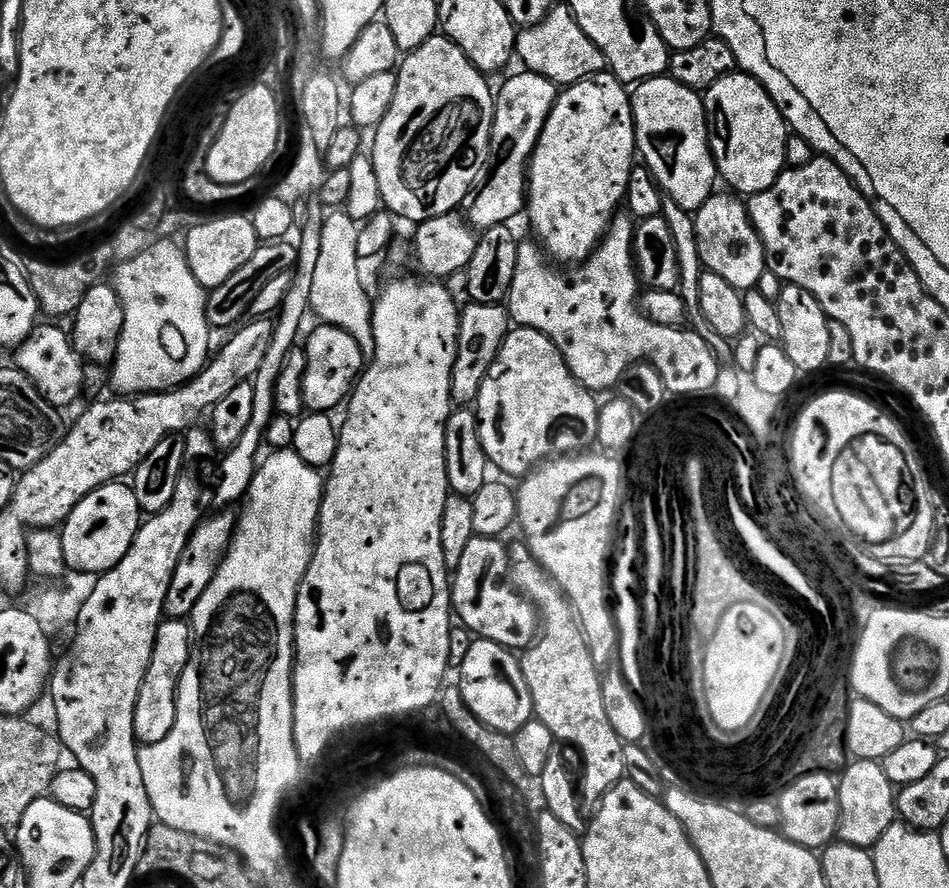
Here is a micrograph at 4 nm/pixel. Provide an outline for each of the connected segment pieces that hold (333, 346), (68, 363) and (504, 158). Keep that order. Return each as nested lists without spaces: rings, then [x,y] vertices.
[[[321,323],[308,336],[308,345],[303,345],[306,354],[306,374],[302,382],[302,394],[304,395],[304,407],[309,413],[335,413],[335,408],[345,403],[360,379],[361,372],[366,367],[366,354],[354,342],[354,338],[346,330],[342,330],[333,324]]]
[[[44,322],[27,336],[24,343],[15,349],[15,367],[25,372],[30,382],[57,410],[65,410],[77,399],[81,399],[84,391],[83,368],[85,361],[76,353],[72,337],[67,331],[55,328],[55,323]]]
[[[520,70],[517,76],[510,77],[501,88],[498,88],[495,93],[496,109],[488,161],[482,174],[478,174],[474,186],[466,194],[462,205],[462,215],[473,229],[483,230],[499,224],[508,224],[519,212],[521,215],[525,211],[528,194],[528,165],[532,162],[532,155],[538,146],[538,138],[546,126],[546,118],[550,118],[550,110],[556,105],[557,95],[558,86],[554,82],[527,70]]]

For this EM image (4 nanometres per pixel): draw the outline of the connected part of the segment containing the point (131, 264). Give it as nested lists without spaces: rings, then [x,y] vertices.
[[[157,239],[150,247],[138,254],[134,258],[130,258],[124,264],[117,264],[114,269],[114,287],[118,298],[122,302],[122,310],[124,311],[124,325],[120,331],[120,341],[118,342],[118,350],[116,351],[116,358],[110,365],[110,384],[113,389],[117,388],[119,395],[124,398],[131,398],[146,392],[167,392],[175,390],[182,384],[193,380],[204,369],[205,364],[210,359],[210,351],[208,352],[208,331],[210,325],[208,322],[208,292],[198,282],[198,278],[194,278],[194,270],[190,270],[188,265],[188,254],[184,251],[179,243],[171,244],[168,240]]]

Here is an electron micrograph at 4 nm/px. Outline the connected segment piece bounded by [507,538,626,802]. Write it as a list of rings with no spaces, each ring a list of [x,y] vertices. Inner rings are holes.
[[[516,538],[513,544],[507,545],[508,563],[510,565],[510,583],[517,592],[526,600],[531,600],[536,605],[542,617],[542,631],[537,635],[536,641],[530,647],[523,649],[519,657],[522,674],[526,678],[526,686],[530,686],[530,698],[535,719],[550,726],[557,741],[573,744],[580,751],[584,759],[584,781],[578,784],[579,791],[585,801],[599,802],[615,785],[625,779],[625,766],[623,750],[625,743],[614,732],[613,726],[606,718],[605,705],[602,700],[603,686],[601,684],[602,672],[590,654],[588,640],[584,637],[584,628],[580,619],[576,617],[574,606],[568,601],[562,589],[556,585],[552,575],[534,558],[534,554],[523,539]]]

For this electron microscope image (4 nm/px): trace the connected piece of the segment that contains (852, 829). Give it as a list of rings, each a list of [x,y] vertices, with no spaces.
[[[853,759],[845,768],[838,780],[840,826],[837,832],[839,841],[844,844],[858,846],[859,848],[873,849],[876,843],[890,830],[892,824],[897,823],[898,813],[896,810],[896,797],[898,795],[897,785],[886,778],[886,770],[883,763],[878,760],[857,760]]]

